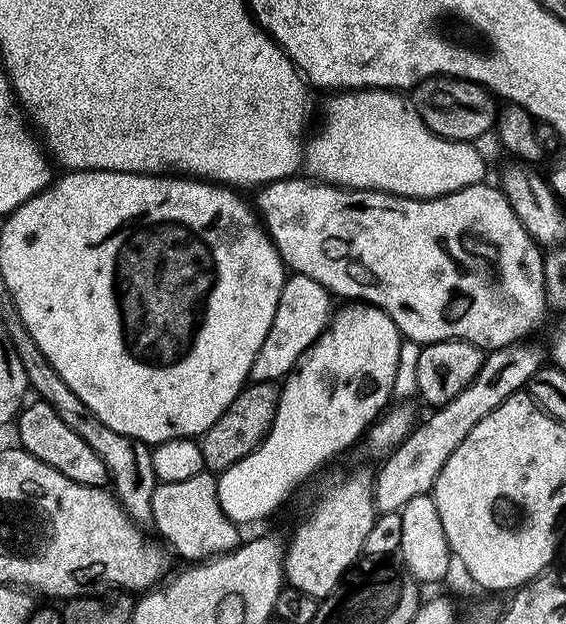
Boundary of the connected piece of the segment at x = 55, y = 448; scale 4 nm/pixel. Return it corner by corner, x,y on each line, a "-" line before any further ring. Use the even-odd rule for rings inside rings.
28,401
17,415
18,445
33,456
37,456
37,460
49,464
49,468
57,468
57,472
61,472
61,476
69,476
69,480
73,480
77,484
106,487
109,482
108,472
97,452
93,448
89,448
85,440
62,421
47,402
34,401

